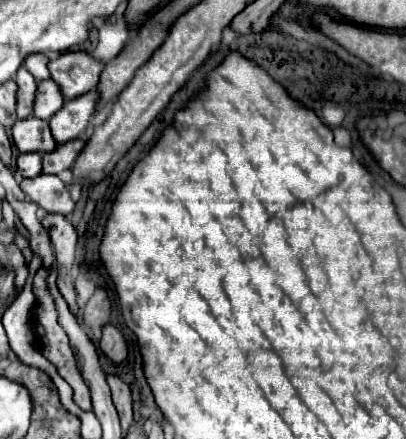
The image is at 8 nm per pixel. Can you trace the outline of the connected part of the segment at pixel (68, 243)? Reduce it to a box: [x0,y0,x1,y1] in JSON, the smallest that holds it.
[42,214,78,316]

